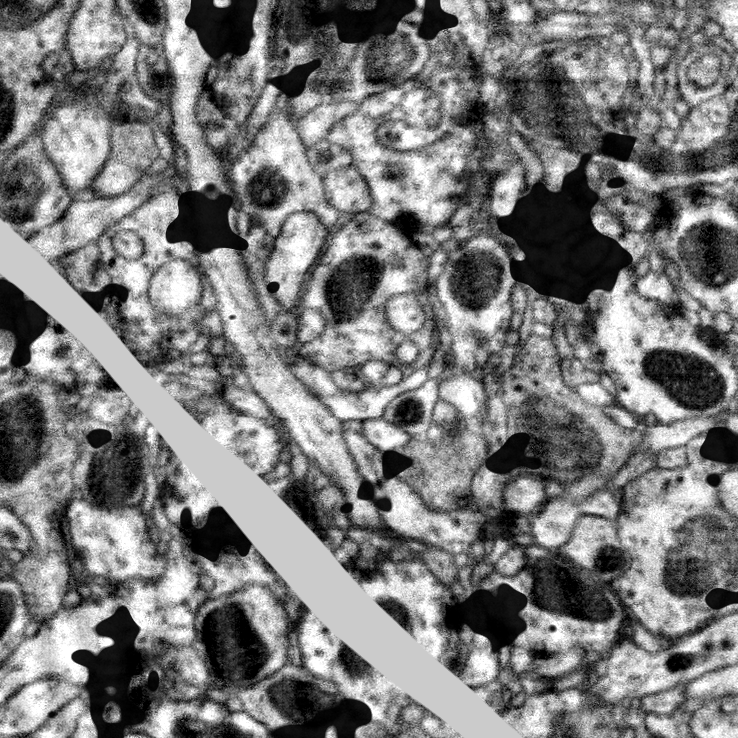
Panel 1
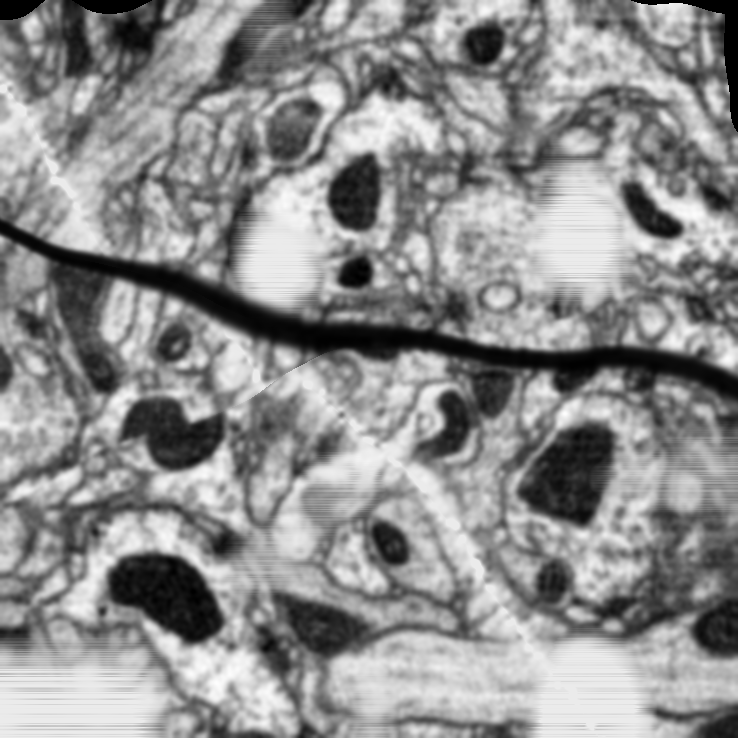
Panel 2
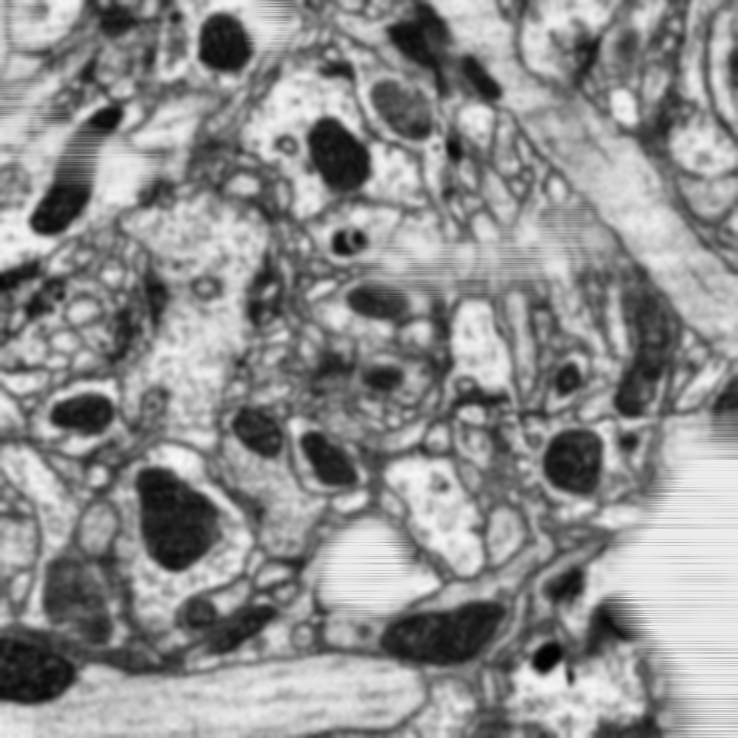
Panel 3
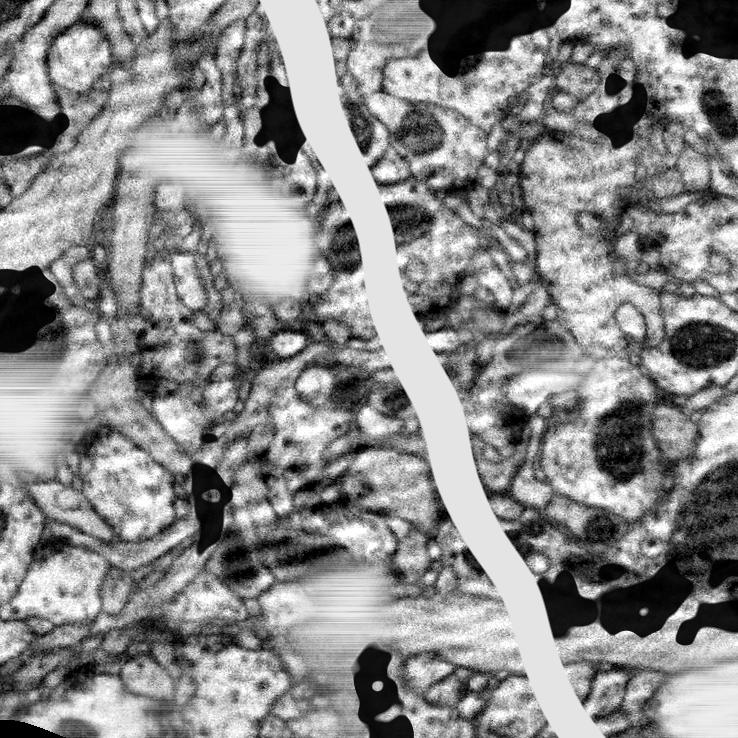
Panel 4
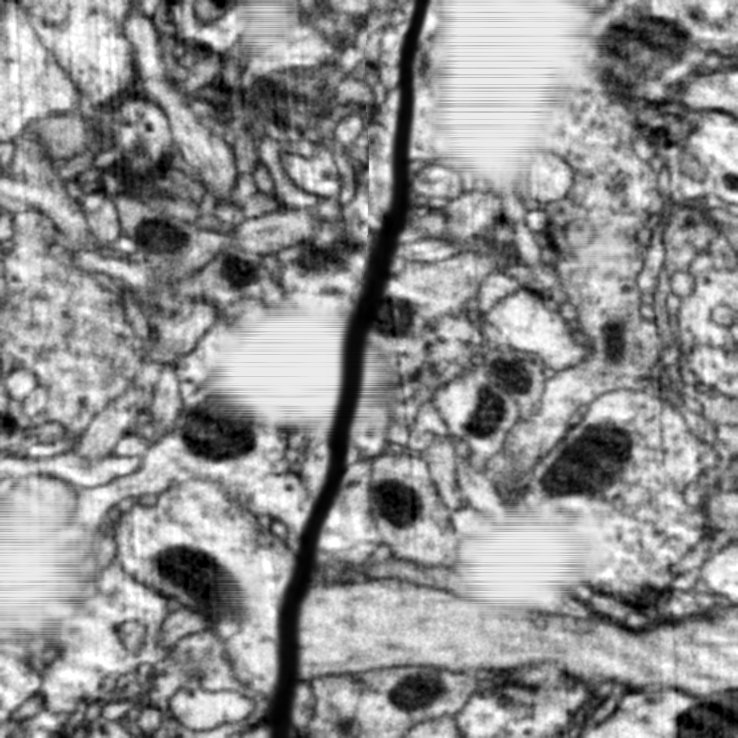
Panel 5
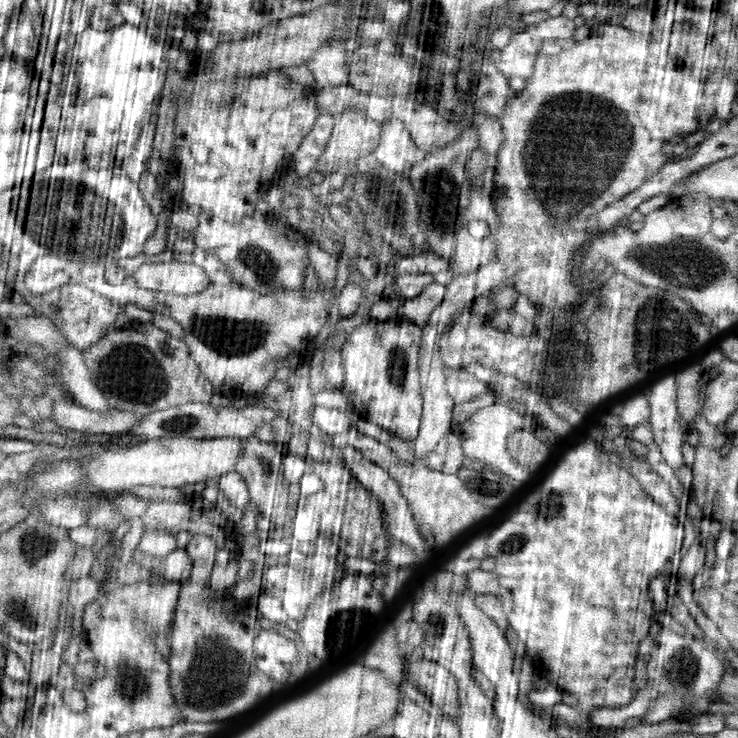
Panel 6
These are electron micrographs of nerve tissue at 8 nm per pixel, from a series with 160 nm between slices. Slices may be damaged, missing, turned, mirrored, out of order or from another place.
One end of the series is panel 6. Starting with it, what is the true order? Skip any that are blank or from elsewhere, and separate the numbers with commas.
6, 5, 2, 3, 4, 1

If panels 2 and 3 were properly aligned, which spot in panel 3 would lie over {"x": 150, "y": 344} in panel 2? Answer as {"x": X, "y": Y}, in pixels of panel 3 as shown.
{"x": 585, "y": 379}

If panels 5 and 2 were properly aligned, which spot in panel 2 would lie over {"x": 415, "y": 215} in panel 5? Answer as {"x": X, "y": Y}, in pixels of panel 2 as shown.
{"x": 343, "y": 314}

